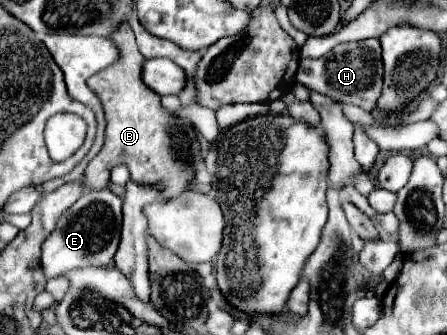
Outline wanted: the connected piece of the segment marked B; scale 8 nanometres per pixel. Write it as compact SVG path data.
M119 24L119 32L111 36L115 48L119 48L117 64L103 68L87 80L89 88L99 96L107 120L105 144L97 158L93 158L83 176L85 190L107 188L111 169L125 164L131 170L131 178L137 184L163 184L163 198L175 198L187 190L187 184L193 180L193 160L199 156L199 144L191 140L193 128L177 124L177 118L161 108L159 94L151 92L141 82L141 64L143 56L137 50L135 36L129 24Z

